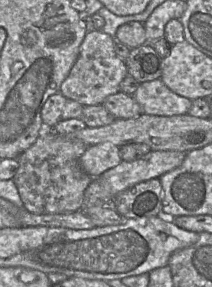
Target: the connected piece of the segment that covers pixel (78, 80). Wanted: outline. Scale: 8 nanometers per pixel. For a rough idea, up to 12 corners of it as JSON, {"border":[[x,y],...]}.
{"border":[[86,33],[60,93],[83,106],[120,91],[114,38]]}

